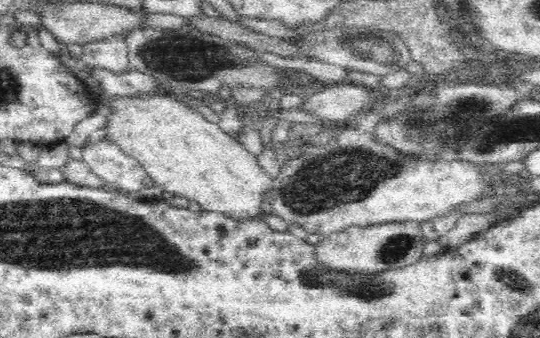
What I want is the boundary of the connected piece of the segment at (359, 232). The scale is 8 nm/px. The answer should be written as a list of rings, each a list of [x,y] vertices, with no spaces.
[[[414,221],[377,224],[365,228],[350,228],[347,232],[331,233],[323,236],[319,244],[315,244],[316,258],[323,267],[331,271],[358,272],[358,274],[375,274],[383,270],[409,266],[423,257],[423,249],[427,244],[422,224]]]

